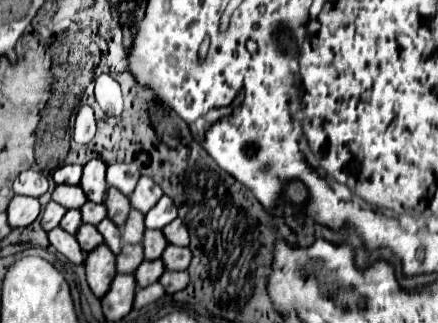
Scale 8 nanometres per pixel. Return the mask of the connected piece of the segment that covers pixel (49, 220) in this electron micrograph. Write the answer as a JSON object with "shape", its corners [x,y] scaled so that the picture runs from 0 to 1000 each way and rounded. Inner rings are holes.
{"shape":[[[112,625],[112,632],[103,638],[103,650],[98,650],[98,669],[94,669],[94,700],[98,700],[98,712],[112,718],[112,712],[130,706],[135,687],[139,687],[139,675],[148,669],[148,656],[153,656],[153,650],[148,650],[139,632]]]}

